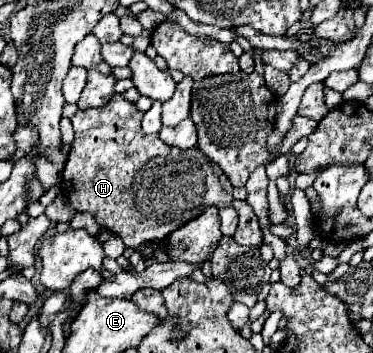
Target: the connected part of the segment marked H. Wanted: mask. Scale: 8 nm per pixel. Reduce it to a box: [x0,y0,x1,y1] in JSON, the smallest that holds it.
[62,93,232,247]

